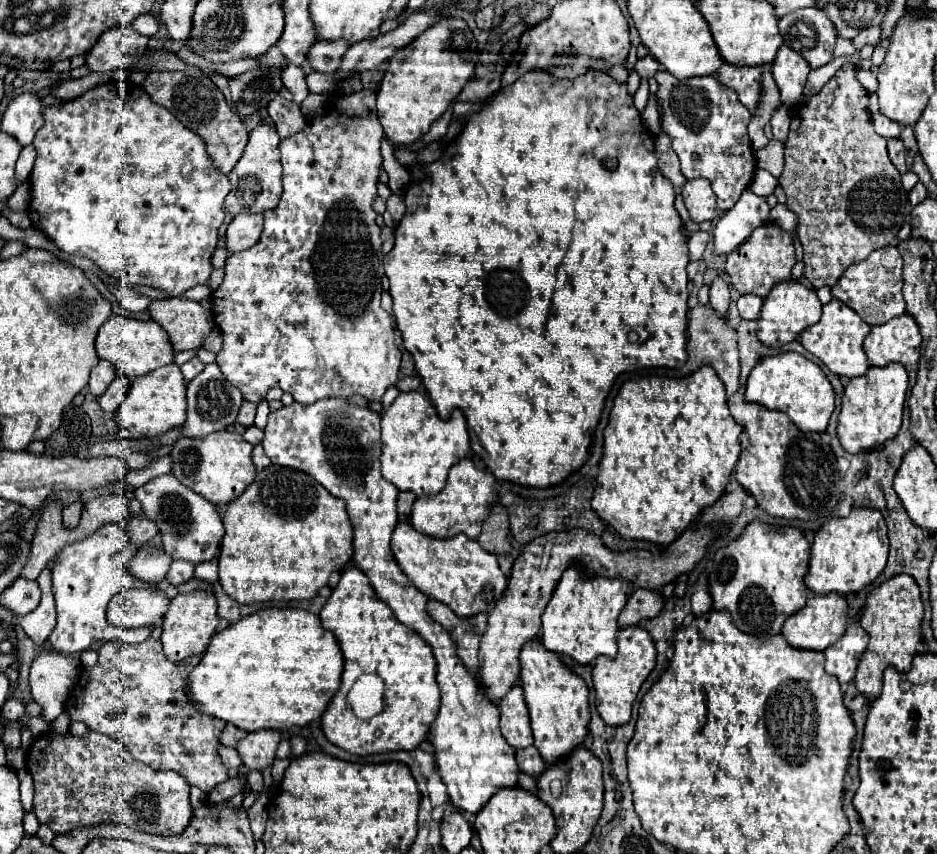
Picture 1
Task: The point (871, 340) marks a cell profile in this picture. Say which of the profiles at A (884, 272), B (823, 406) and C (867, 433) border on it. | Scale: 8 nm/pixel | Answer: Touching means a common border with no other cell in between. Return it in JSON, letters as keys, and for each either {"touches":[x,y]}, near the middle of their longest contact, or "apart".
{"A":{"touches":[889,320]},"B":"apart","C":{"touches":[891,363]}}

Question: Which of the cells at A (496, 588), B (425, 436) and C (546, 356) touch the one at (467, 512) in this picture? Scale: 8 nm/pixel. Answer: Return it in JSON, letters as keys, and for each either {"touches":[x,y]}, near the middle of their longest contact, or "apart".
{"A":{"touches":[438,537]},"B":{"touches":[445,480]},"C":{"touches":[491,473]}}

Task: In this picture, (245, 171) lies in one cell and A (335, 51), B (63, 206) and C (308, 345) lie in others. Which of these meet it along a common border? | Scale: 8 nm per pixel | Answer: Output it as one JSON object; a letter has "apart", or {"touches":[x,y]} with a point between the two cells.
{"A":"apart","B":{"touches":[228,193]},"C":{"touches":[282,177]}}

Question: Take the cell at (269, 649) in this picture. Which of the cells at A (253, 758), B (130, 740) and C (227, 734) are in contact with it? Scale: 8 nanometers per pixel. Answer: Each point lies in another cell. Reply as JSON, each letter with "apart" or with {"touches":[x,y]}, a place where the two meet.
{"A":{"touches":[265,728]},"B":{"touches":[194,702]},"C":{"touches":[237,726]}}

